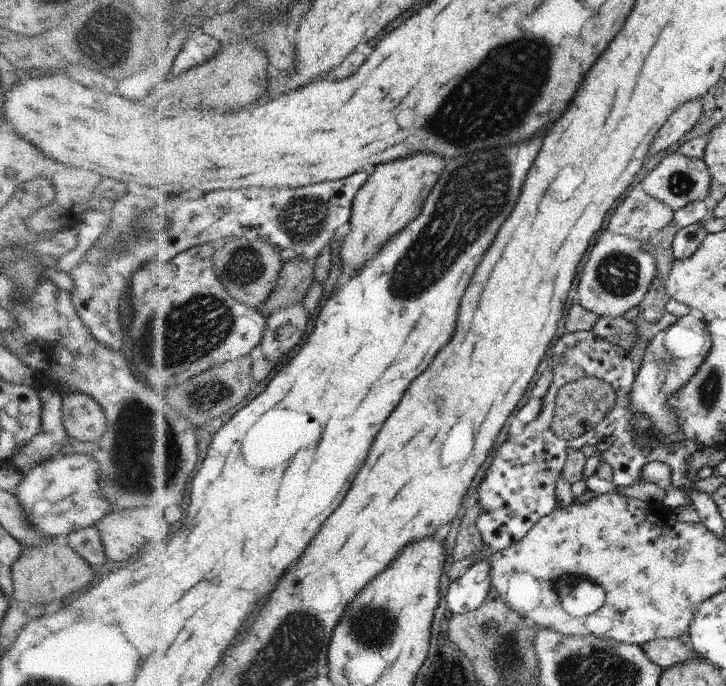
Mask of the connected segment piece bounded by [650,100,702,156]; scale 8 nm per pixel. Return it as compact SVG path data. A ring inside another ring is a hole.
M690 100L690 102L686 102L677 108L677 111L670 116L666 126L658 132L654 144L650 146L650 156L660 152L660 150L670 148L672 144L676 144L686 132L690 132L694 128L700 114L702 114L700 100Z

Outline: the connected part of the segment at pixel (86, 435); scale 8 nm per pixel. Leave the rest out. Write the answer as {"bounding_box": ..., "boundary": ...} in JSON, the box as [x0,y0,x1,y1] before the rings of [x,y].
{"bounding_box":[63,393,107,442],"boundary":[[[70,393],[63,397],[63,423],[67,436],[81,442],[98,440],[107,429],[104,409],[86,393]]]}

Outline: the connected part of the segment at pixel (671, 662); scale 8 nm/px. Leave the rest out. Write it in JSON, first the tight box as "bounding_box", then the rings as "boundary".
{"bounding_box":[641,638,699,670],"boundary":[[[679,638],[652,640],[641,647],[645,649],[646,656],[654,661],[654,664],[661,665],[664,670],[699,656],[689,643]]]}

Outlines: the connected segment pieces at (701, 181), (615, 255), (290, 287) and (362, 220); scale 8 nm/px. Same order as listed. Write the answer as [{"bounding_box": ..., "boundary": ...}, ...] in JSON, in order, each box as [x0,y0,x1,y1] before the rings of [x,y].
[{"bounding_box":[638,151,710,212],"boundary":[[[676,151],[662,160],[662,164],[646,175],[646,178],[638,186],[645,189],[650,196],[661,200],[664,204],[676,212],[696,200],[704,200],[710,195],[710,174],[709,165],[704,159],[690,158]]]},{"bounding_box":[578,230,656,318],"boundary":[[[606,230],[588,254],[578,282],[579,302],[598,317],[622,318],[630,308],[644,300],[652,280],[656,278],[656,259],[646,242]]]},{"bounding_box":[262,260,314,318],"boundary":[[[310,260],[285,262],[280,282],[270,296],[269,302],[262,306],[262,314],[272,318],[272,314],[280,308],[290,308],[304,302],[308,290],[314,284],[314,266]]]},{"bounding_box":[341,152,444,274],"boundary":[[[418,152],[375,168],[369,182],[357,196],[351,231],[344,239],[341,251],[342,270],[349,268],[350,274],[358,274],[360,270],[364,270],[364,266],[372,262],[374,256],[380,252],[382,244],[386,244],[386,240],[390,240],[394,234],[402,232],[402,228],[410,220],[414,220],[414,216],[418,216],[428,192],[440,178],[442,168],[444,158],[432,152]]]}]

